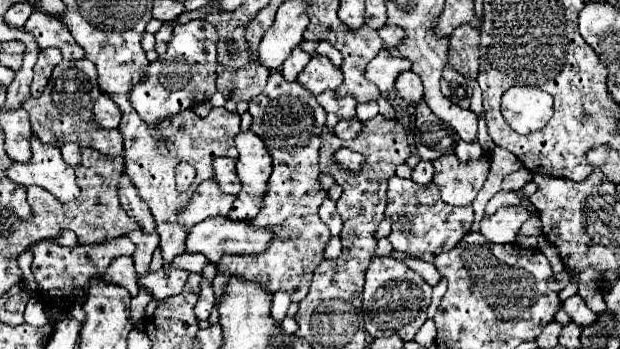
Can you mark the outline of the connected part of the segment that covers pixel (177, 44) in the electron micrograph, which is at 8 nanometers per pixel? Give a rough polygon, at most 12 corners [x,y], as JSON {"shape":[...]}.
{"shape":[[177,24],[167,52],[131,90],[141,120],[211,100],[217,32]]}

